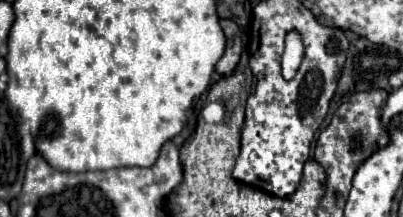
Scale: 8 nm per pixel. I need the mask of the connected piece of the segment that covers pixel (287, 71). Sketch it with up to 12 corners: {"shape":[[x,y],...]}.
{"shape":[[296,31],[285,38],[282,75],[292,79],[302,63],[304,45]]}

